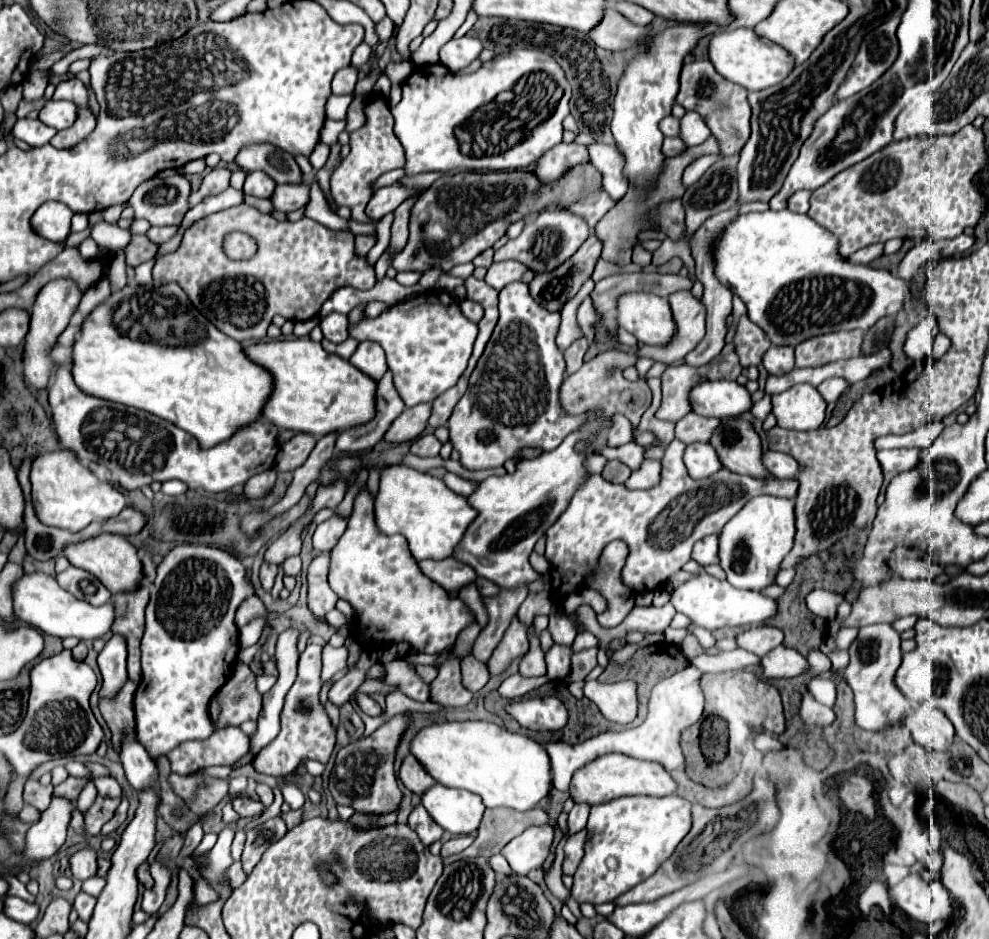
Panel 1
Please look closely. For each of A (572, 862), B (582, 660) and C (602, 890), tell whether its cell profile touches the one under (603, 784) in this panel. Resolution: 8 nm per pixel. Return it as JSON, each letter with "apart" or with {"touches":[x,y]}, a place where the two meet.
{"A":"apart","B":"apart","C":{"touches":[633,795]}}

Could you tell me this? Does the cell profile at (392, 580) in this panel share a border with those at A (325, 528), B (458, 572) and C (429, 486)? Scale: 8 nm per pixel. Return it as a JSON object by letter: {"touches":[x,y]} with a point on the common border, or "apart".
{"A":{"touches":[341,535]},"B":{"touches":[429,578]},"C":{"touches":[391,534]}}

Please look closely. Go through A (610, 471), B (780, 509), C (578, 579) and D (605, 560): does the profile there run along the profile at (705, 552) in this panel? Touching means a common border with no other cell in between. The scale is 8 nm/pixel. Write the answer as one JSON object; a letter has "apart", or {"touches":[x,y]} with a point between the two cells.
{"A":"apart","B":{"touches":[718,548]},"C":{"touches":[699,540]},"D":"apart"}

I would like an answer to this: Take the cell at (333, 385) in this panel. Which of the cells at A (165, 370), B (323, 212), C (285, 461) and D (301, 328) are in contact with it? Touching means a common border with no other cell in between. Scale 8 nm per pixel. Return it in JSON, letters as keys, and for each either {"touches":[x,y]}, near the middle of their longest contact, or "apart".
{"A":{"touches":[266,372]},"B":"apart","C":{"touches":[307,433]},"D":{"touches":[300,337]}}

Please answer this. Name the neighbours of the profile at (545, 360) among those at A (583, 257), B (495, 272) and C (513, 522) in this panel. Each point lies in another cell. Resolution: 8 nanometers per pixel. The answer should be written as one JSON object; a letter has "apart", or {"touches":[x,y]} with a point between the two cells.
{"A":{"touches":[539,303]},"B":{"touches":[514,281]},"C":{"touches":[572,433]}}

